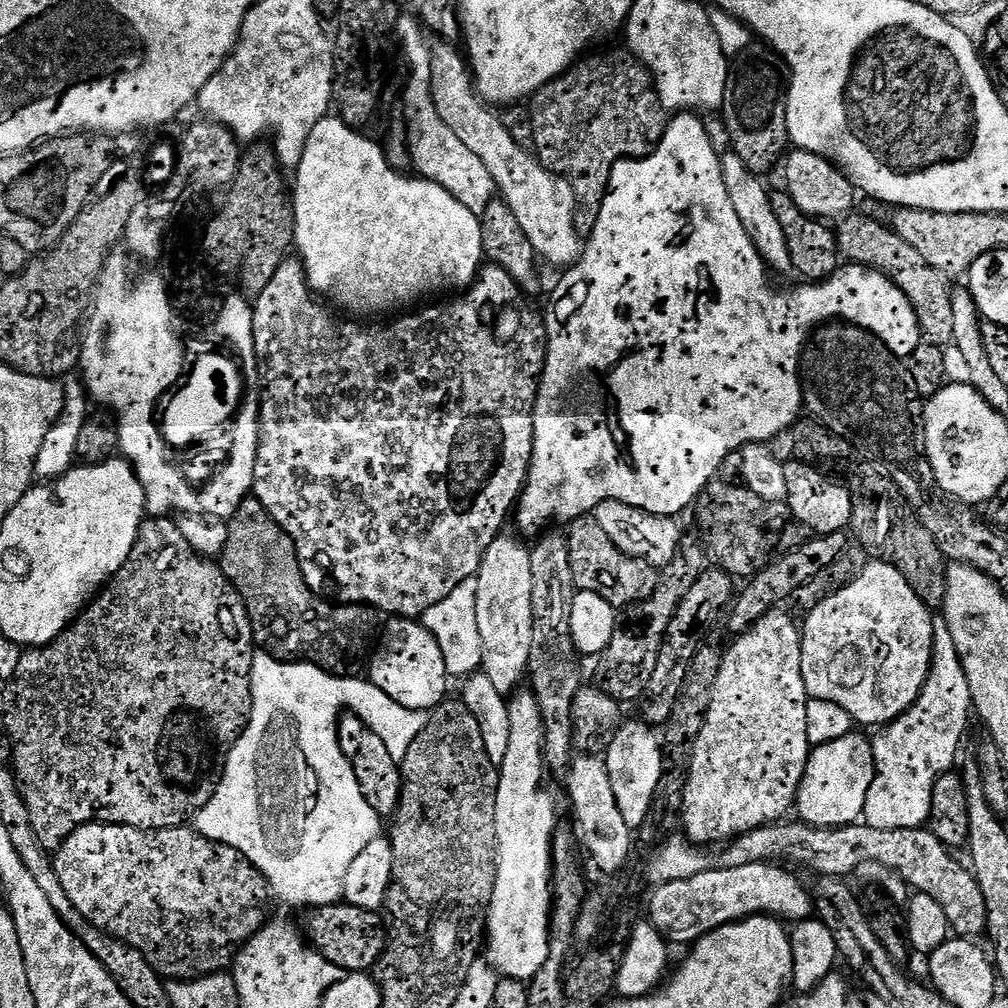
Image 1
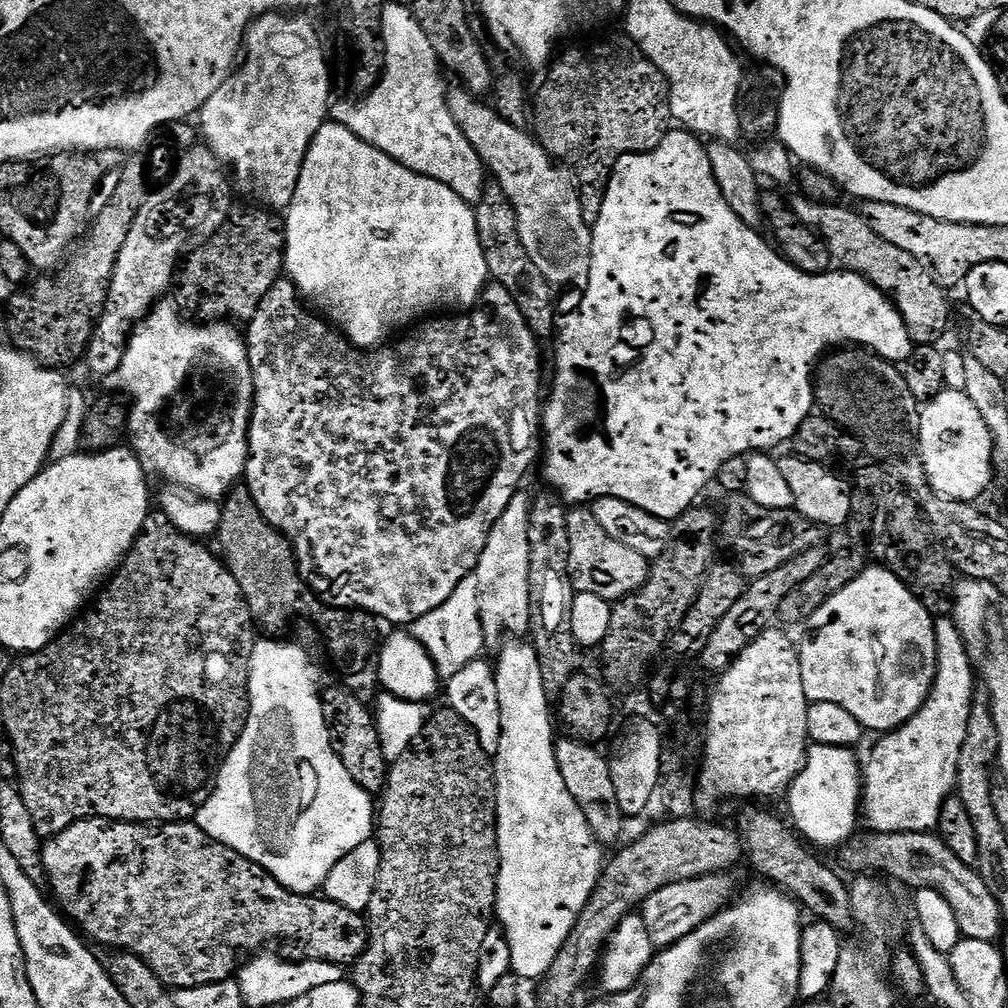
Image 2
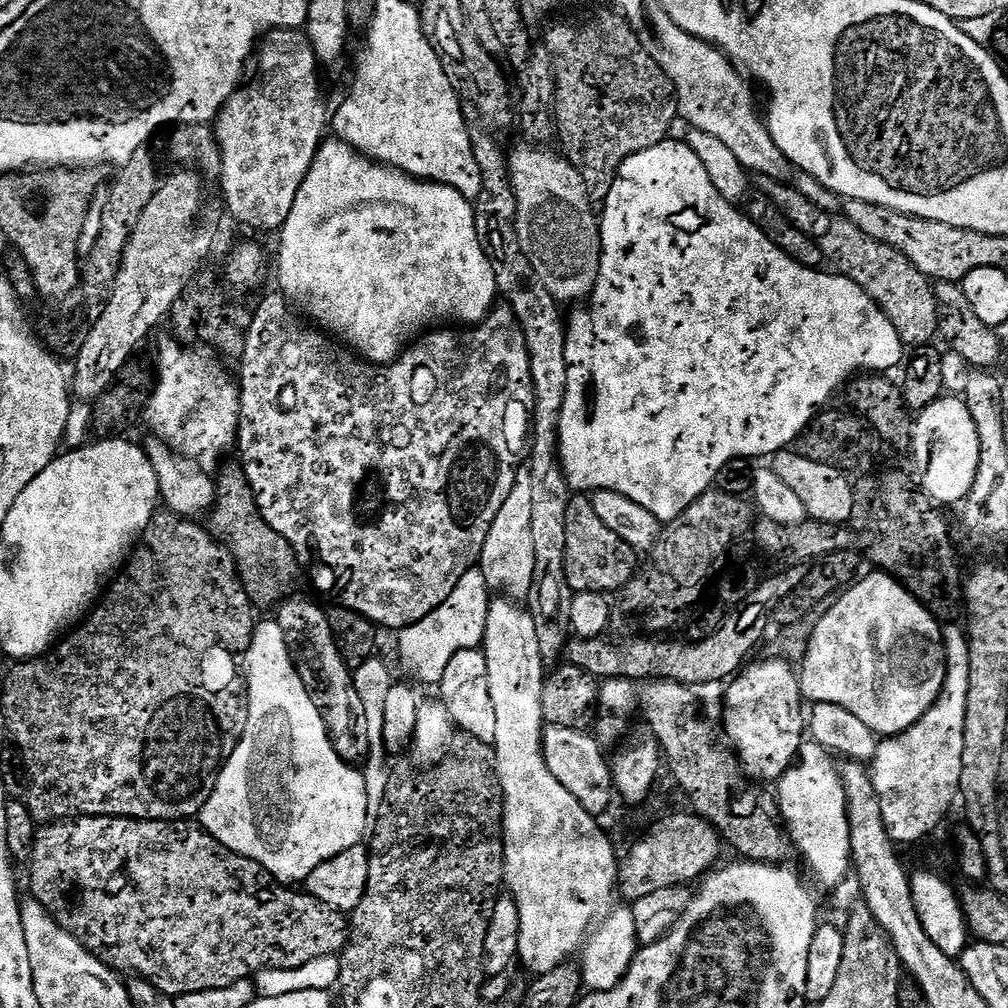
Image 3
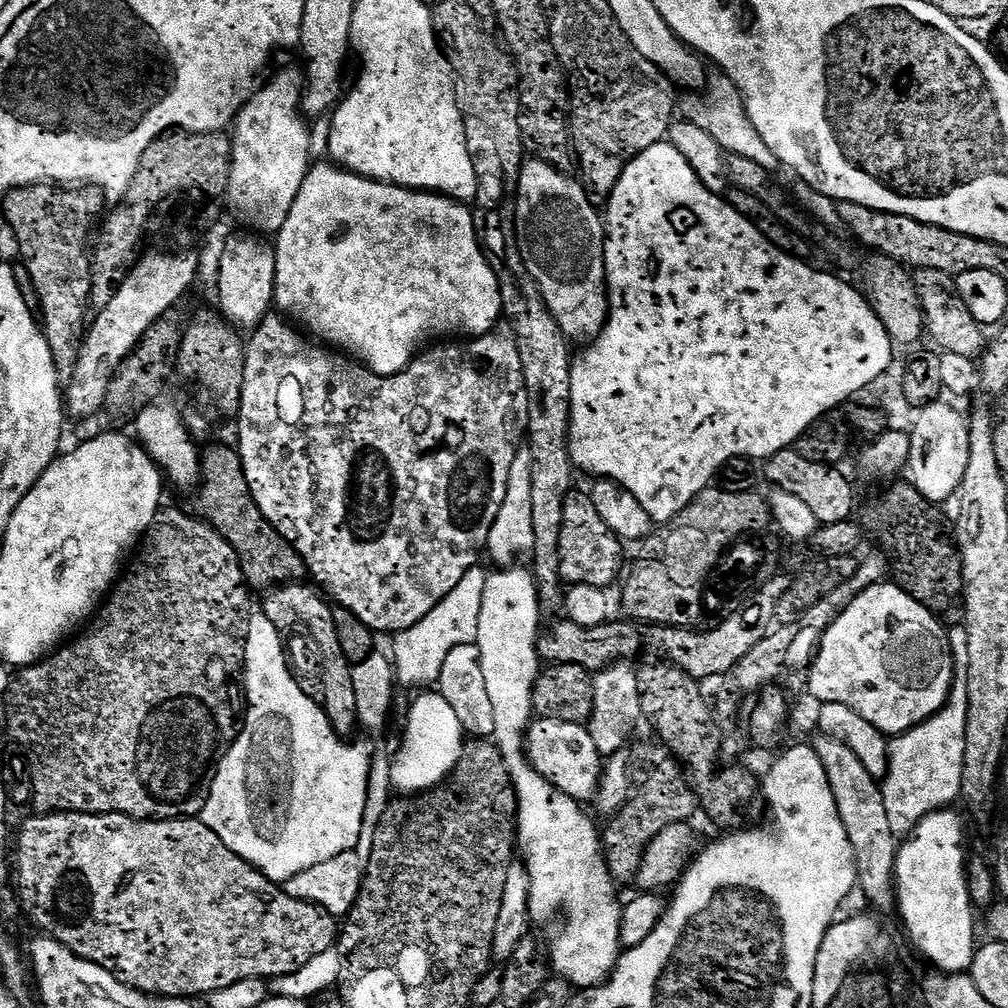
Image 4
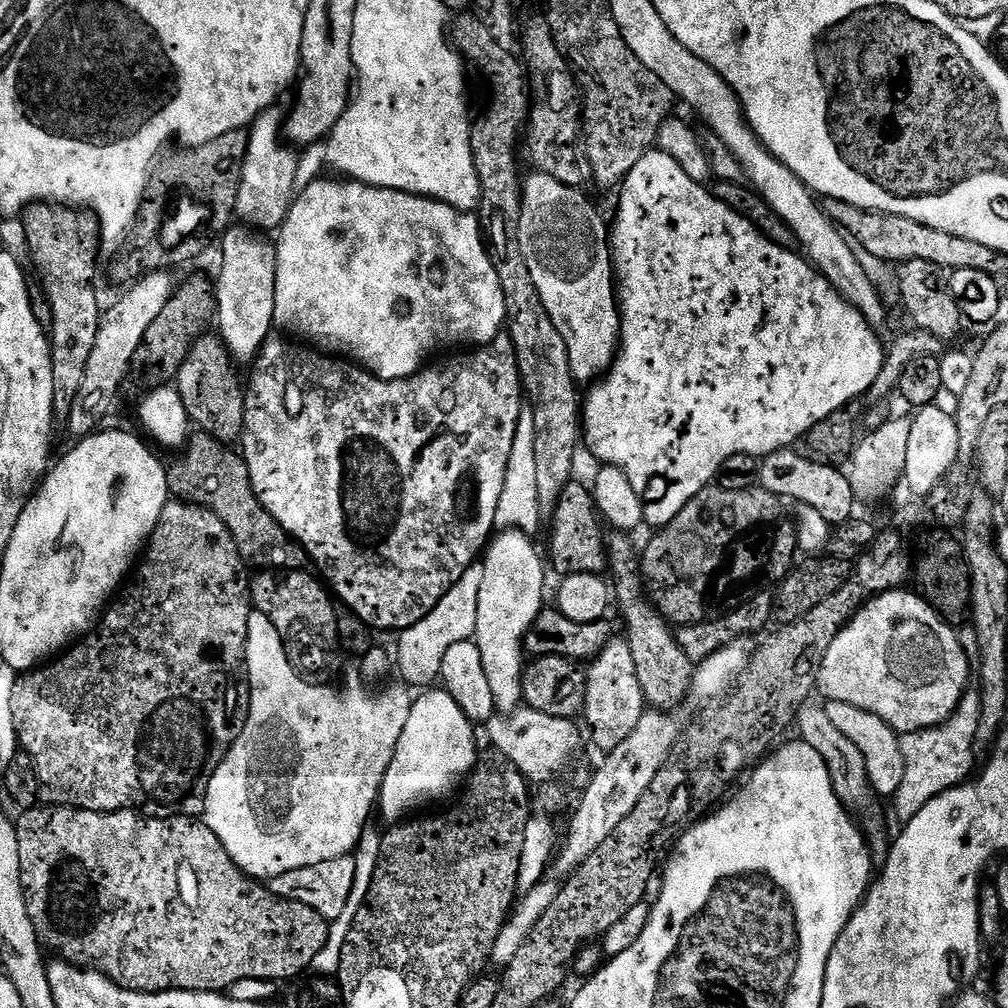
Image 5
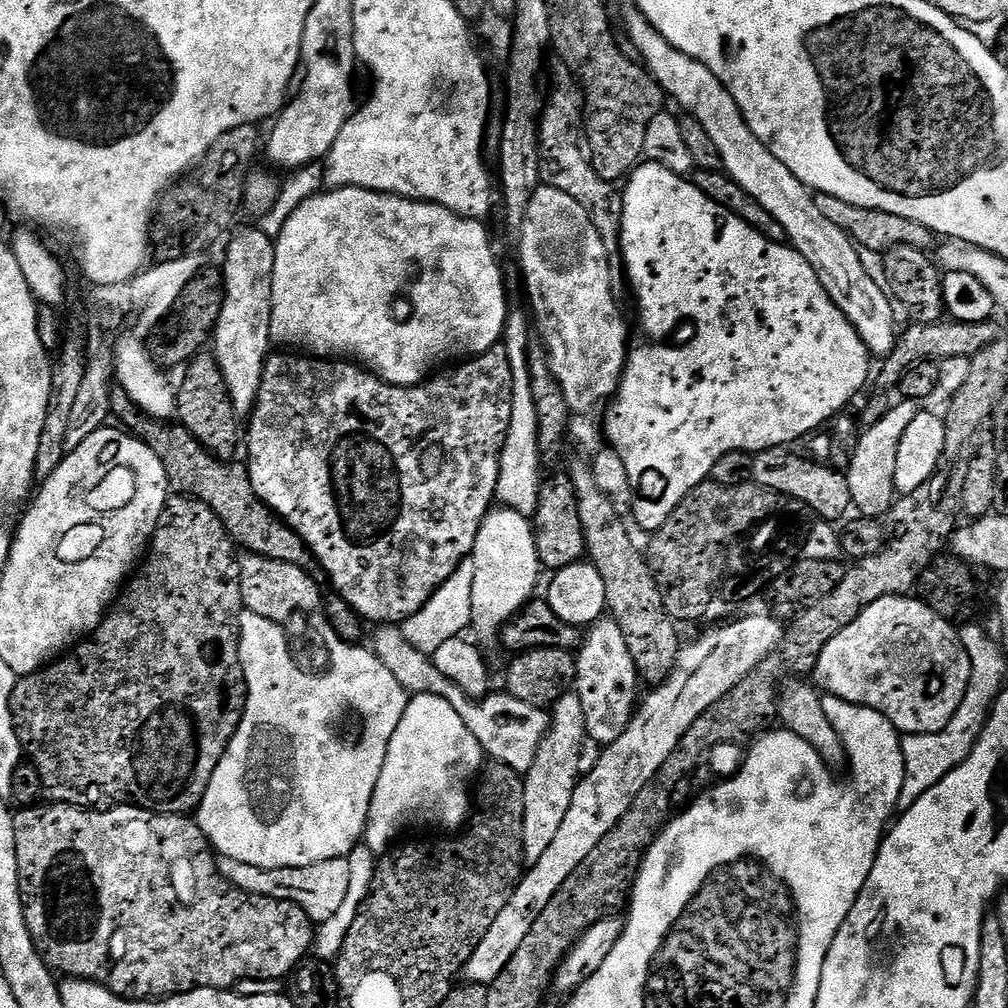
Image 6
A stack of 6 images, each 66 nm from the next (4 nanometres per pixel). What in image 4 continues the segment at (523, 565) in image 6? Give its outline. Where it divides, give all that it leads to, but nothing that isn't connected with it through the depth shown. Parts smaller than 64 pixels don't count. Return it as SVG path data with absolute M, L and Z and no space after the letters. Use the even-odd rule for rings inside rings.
M504 566L496 573L491 573L488 576L486 586L482 590L482 614L478 614L478 634L476 635L476 645L480 651L480 665L482 666L482 679L486 681L486 690L490 697L490 703L494 705L494 743L499 748L502 758L508 767L508 773L512 775L512 785L516 791L516 835L518 837L519 847L522 852L525 852L526 863L528 865L528 873L530 874L530 902L528 903L530 909L530 916L533 921L548 920L551 916L556 916L559 912L564 912L564 916L568 921L564 924L564 929L556 936L556 941L552 944L552 964L550 960L550 968L557 977L567 980L571 987L576 990L587 990L595 988L596 985L604 983L605 980L611 976L613 970L616 968L616 962L622 955L622 945L620 942L620 922L622 913L622 904L616 901L616 888L618 889L617 881L613 880L612 873L608 870L608 862L602 851L602 836L598 831L596 832L596 824L583 812L581 801L570 798L560 788L555 788L554 785L548 781L543 772L532 767L532 763L528 761L526 755L526 733L529 724L534 719L532 710L532 688L536 684L537 678L540 677L542 671L542 661L540 655L536 653L536 637L542 631L542 613L540 610L540 599L536 593L536 580L532 577L531 571L527 567L520 568L521 566Z

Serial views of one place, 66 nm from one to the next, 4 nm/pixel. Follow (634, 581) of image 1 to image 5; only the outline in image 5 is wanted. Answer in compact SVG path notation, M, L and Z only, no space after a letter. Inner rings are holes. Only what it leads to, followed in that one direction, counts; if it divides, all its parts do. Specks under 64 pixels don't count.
M573 482L562 490L558 506L550 517L552 533L548 536L548 556L550 568L560 572L561 577L574 574L600 574L608 568L605 533L600 533L602 520L596 511L593 493L584 484Z

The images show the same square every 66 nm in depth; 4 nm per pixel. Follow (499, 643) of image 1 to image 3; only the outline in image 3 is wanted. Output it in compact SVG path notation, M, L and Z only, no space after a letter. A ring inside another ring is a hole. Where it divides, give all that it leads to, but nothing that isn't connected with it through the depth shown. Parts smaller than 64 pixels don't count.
M521 470L516 474L514 490L510 490L510 498L506 498L506 502L502 502L502 510L498 510L498 518L494 518L494 526L490 526L490 534L486 534L486 546L482 546L478 565L493 593L503 594L516 602L528 597L534 578L534 541L530 530L531 516L532 483L530 483L530 474L527 470Z

